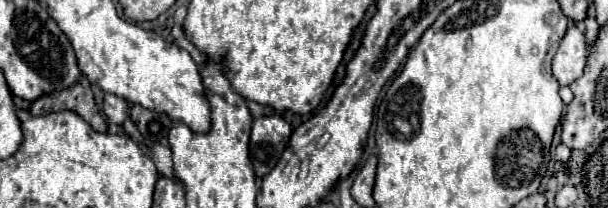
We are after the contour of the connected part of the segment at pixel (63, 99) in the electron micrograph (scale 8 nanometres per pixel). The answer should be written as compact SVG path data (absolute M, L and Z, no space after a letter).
M77 83L65 91L55 91L55 93L39 97L31 105L29 113L37 117L37 115L47 115L53 111L65 111L65 109L81 115L97 133L107 131L107 123L95 105L91 87L83 87L81 83Z

